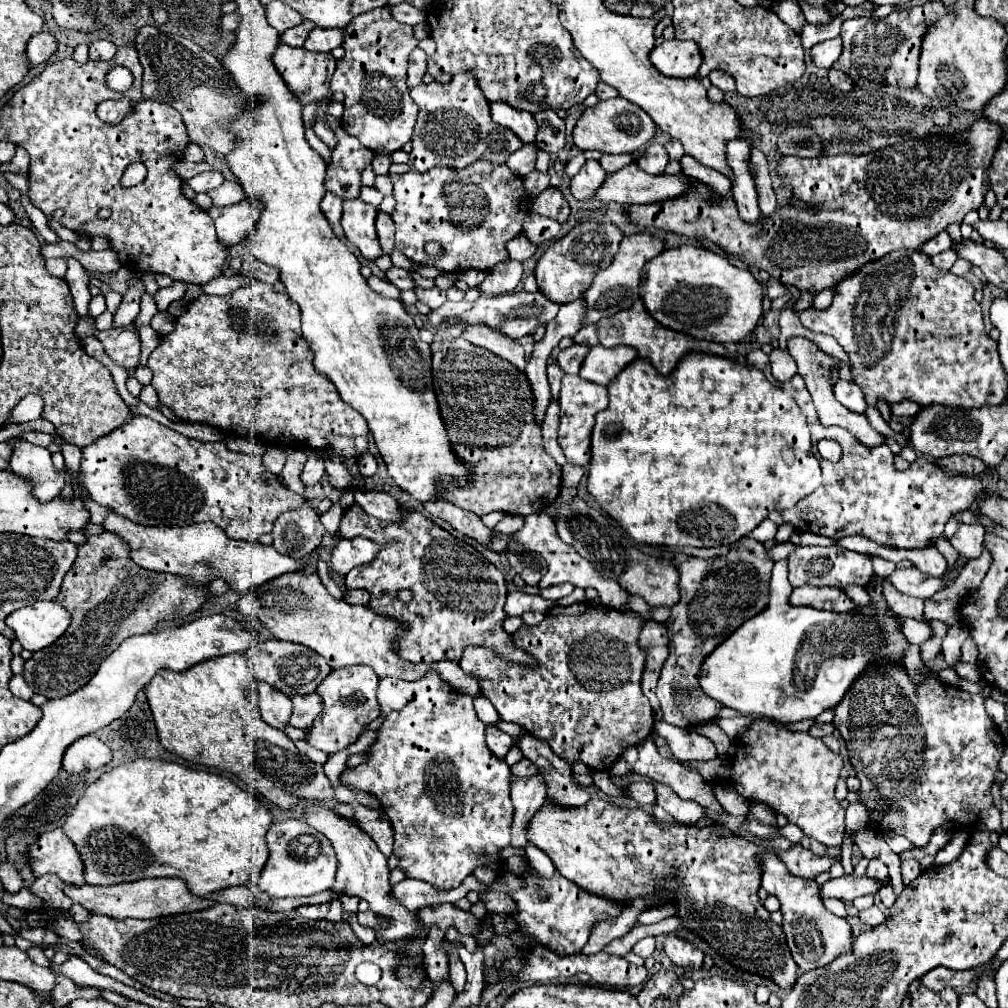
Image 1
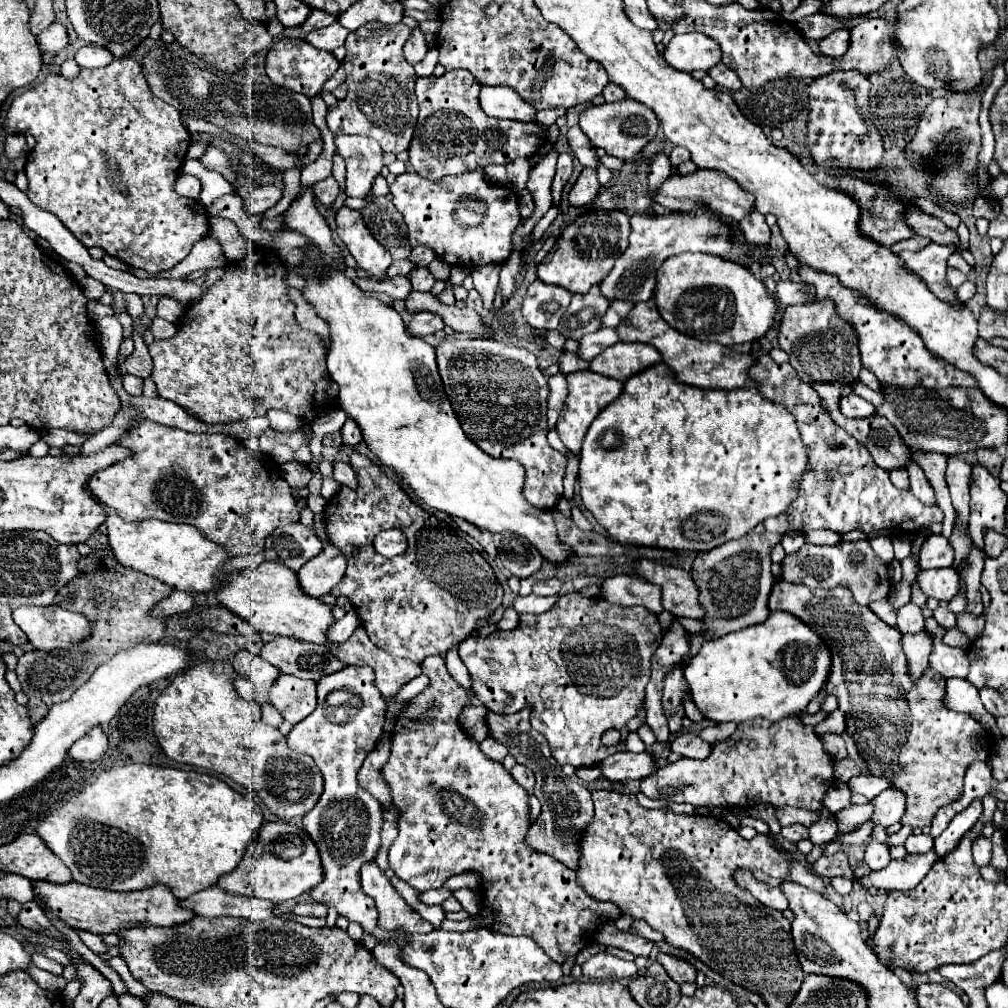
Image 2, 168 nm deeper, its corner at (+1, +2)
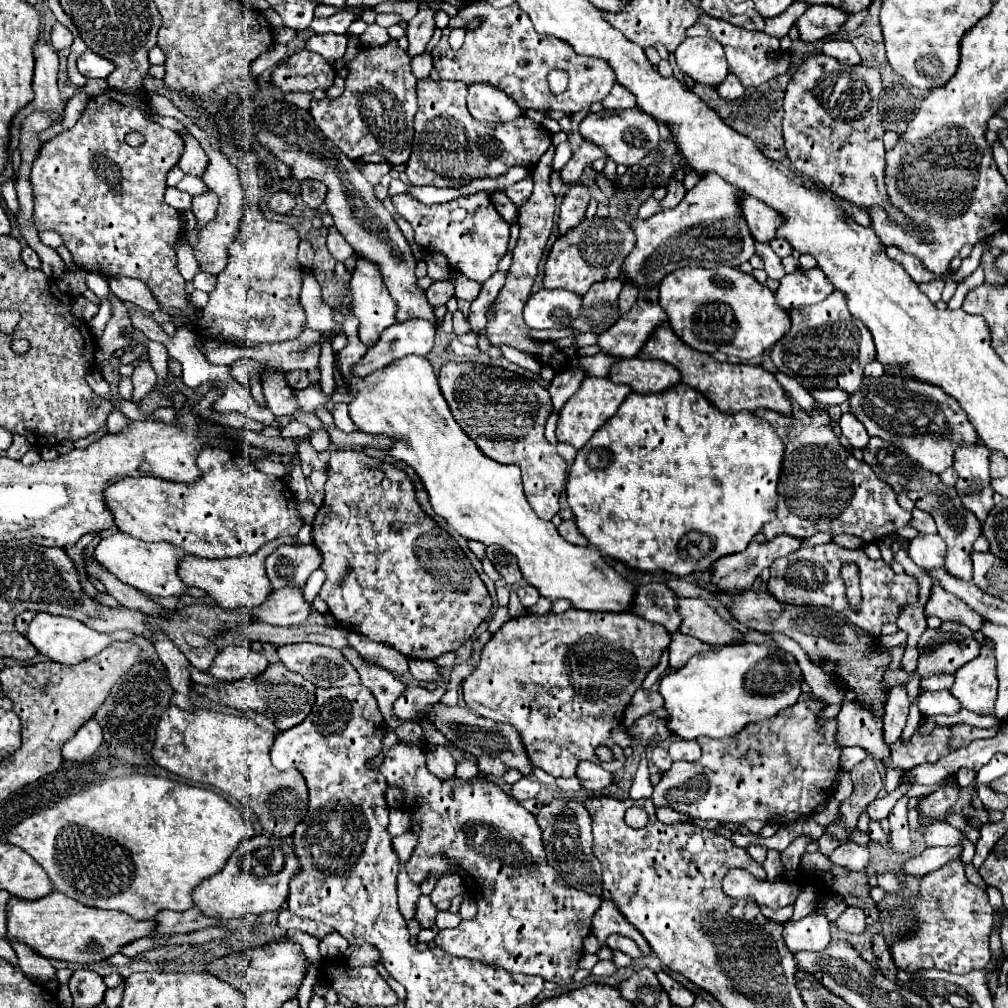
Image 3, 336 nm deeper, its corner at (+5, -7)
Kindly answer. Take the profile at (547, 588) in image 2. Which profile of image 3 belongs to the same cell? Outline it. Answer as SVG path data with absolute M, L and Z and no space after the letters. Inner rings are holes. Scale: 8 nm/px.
M522 586L522 588L518 588L518 598L520 598L524 608L530 608L530 606L534 606L538 602L540 594L538 594L538 590L534 586Z

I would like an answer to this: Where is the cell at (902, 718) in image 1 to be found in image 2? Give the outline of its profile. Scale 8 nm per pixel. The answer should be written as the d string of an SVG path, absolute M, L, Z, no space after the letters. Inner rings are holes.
M778 581L768 597L770 611L786 611L804 621L812 631L824 639L832 655L830 675L826 679L826 691L836 695L840 709L848 715L848 733L854 737L860 755L870 767L872 775L886 775L894 779L896 787L906 795L906 811L902 815L902 825L924 827L930 825L936 811L948 803L954 803L962 795L964 771L974 759L988 759L988 747L992 745L990 733L970 715L948 711L942 705L946 679L936 671L928 669L918 683L912 683L906 667L906 655L902 651L902 633L896 627L886 625L868 607L860 607L852 599L846 599L846 589L810 589L804 585L792 585Z

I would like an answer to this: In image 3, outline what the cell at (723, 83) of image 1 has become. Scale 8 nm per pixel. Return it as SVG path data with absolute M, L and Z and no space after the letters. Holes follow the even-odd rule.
M728 74L724 82L720 82L716 88L714 88L722 98L728 98L728 100L734 100L734 98L740 98L742 92L744 92L744 86L740 84L740 80L734 76L734 74Z

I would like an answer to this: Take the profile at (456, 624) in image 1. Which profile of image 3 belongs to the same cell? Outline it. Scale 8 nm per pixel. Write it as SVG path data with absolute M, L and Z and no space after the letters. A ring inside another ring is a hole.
M336 450L336 452L332 452L328 466L330 466L330 474L328 474L328 482L326 482L326 488L324 488L326 494L324 494L324 502L322 502L318 514L316 514L314 522L312 522L312 538L314 538L314 544L318 546L318 550L324 556L322 568L326 572L326 582L324 582L324 586L320 590L320 598L328 604L330 614L342 624L344 630L358 632L358 634L370 638L372 642L386 644L386 646L394 648L396 652L404 654L406 658L436 660L440 654L460 648L474 634L474 630L480 626L480 622L490 616L492 598L490 598L484 582L480 580L478 572L474 570L472 562L468 560L468 556L458 546L458 542L442 526L438 526L432 518L428 518L422 512L422 508L418 506L416 496L414 496L414 486L412 486L410 478L402 470L398 470L394 466L388 466L388 464L374 464L364 452L356 452L356 450ZM348 566L352 568L352 572L348 576L344 576L344 570ZM338 582L342 582L342 584L338 584Z

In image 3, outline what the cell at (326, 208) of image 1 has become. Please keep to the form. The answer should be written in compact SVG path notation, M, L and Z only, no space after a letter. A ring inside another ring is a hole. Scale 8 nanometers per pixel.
M304 180L304 182L300 184L300 194L302 194L302 200L304 200L310 208L318 210L318 206L324 202L326 188L324 188L324 184L320 184L318 180Z

